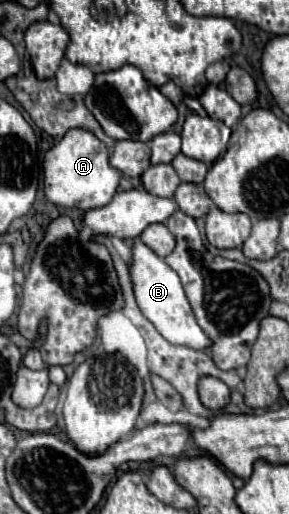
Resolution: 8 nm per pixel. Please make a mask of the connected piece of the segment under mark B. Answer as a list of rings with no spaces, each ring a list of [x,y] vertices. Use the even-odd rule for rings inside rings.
[[[134,239],[132,245],[132,263],[130,263],[130,279],[134,285],[134,295],[138,301],[140,311],[144,317],[156,327],[156,331],[174,345],[186,345],[192,349],[206,349],[210,347],[208,335],[198,327],[192,307],[184,295],[182,283],[178,273],[166,265],[164,259],[160,259],[150,247],[146,247],[140,239]]]

